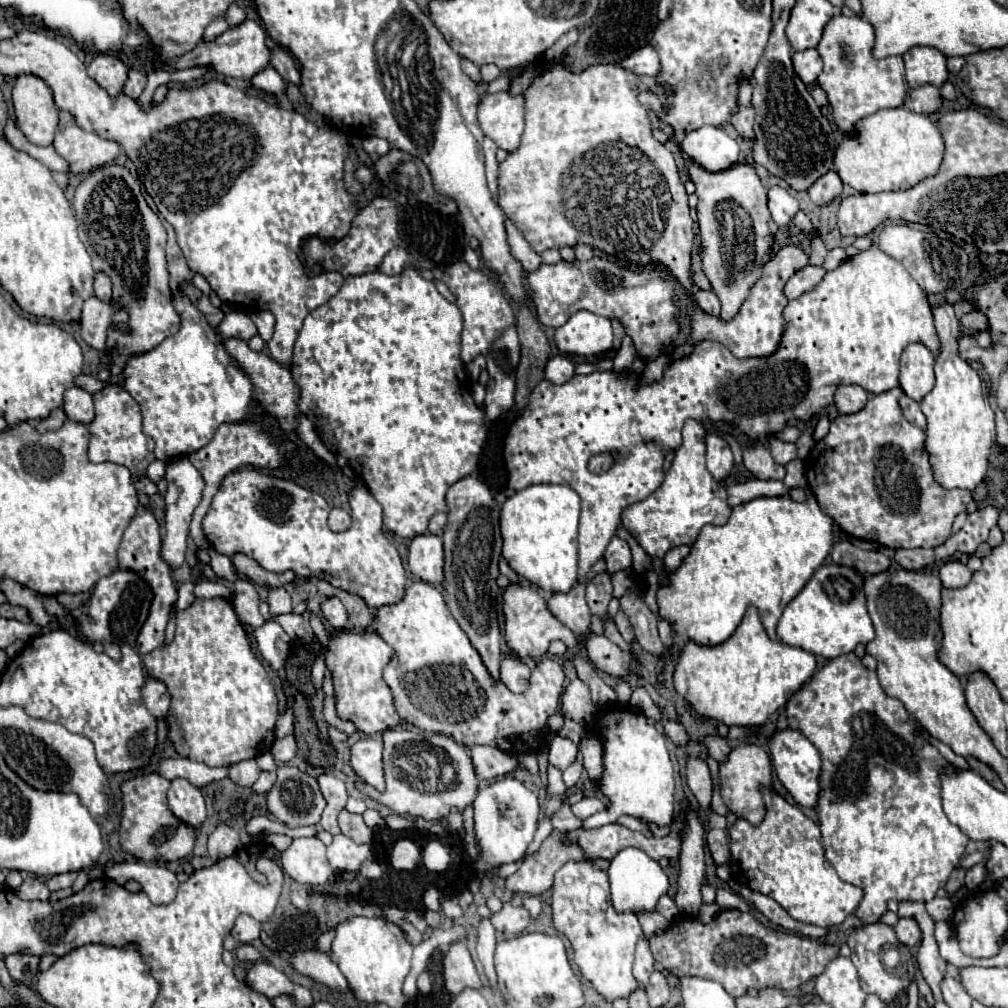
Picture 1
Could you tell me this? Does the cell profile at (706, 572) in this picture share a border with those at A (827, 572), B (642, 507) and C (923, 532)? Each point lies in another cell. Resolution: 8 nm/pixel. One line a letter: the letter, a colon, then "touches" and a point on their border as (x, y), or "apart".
A: touches (793, 597)
B: touches (712, 524)
C: touches (821, 509)

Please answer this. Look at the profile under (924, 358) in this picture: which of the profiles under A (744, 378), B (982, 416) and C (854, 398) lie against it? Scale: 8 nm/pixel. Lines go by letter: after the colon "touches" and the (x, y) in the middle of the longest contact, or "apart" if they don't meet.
A: touches (903, 351)
B: touches (934, 380)
C: apart

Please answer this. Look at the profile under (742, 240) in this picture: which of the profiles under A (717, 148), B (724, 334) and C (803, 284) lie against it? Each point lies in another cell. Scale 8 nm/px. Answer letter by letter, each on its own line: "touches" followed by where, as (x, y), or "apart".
A: touches (706, 168)
B: touches (748, 293)
C: apart

